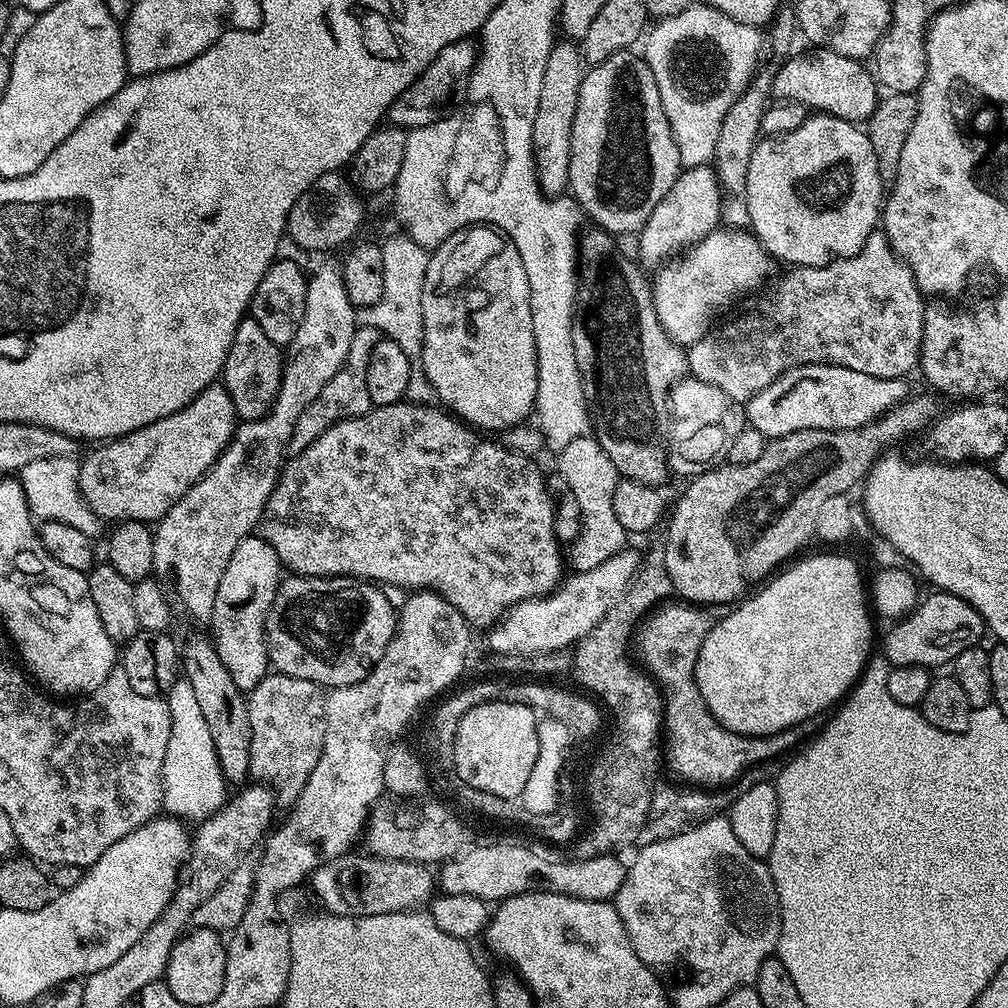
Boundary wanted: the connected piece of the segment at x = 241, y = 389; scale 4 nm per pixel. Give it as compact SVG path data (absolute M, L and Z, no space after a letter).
M245 318L238 330L234 330L234 342L230 346L230 354L226 354L222 383L241 421L257 420L271 410L282 382L284 357L281 345L270 342L256 320Z

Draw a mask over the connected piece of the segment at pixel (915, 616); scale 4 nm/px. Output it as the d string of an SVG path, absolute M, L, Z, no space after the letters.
M939 590L919 601L907 616L897 619L896 624L884 636L882 655L892 666L918 666L936 670L939 664L951 665L962 650L981 643L980 635L985 635L984 619L974 606L949 592Z

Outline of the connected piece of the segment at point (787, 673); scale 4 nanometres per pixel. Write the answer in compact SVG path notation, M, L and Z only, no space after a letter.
M807 556L800 558L805 558L805 560L797 559L795 563L788 566L793 566L793 568L785 567L779 574L773 575L763 587L756 590L761 590L761 592L753 591L747 599L733 607L737 607L733 612L726 613L721 620L717 619L706 634L706 638L702 642L702 648L698 650L696 685L710 710L710 714L714 714L716 721L722 726L726 726L726 730L737 732L743 736L769 736L770 734L778 734L798 722L806 722L806 718L814 718L827 713L826 710L832 703L835 705L845 699L846 693L859 680L865 663L873 651L873 649L871 650L872 620L868 617L870 604L866 599L866 580L860 577L859 566L848 556Z

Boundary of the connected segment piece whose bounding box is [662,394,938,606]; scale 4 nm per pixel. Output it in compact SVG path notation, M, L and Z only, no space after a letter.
M909 395L907 400L895 404L889 412L876 420L871 420L863 428L798 430L794 434L769 439L766 450L762 450L762 454L754 458L754 462L724 462L719 466L709 467L707 472L691 477L685 483L688 485L685 486L684 493L677 498L676 505L673 508L671 505L670 515L666 520L668 537L662 541L664 565L670 574L675 595L681 601L691 602L697 606L724 604L727 600L736 602L753 586L771 577L785 562L803 553L803 548L808 543L813 543L816 535L814 521L818 519L818 510L822 505L829 498L834 498L834 494L851 493L851 488L856 483L857 487L867 477L886 444L894 444L911 432L923 433L937 419L937 397L932 396Z

